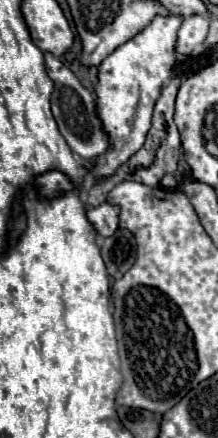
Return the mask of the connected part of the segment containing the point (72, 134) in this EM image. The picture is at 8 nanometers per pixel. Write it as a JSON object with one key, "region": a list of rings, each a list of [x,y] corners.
{"region":[[[50,52],[44,54],[46,56],[46,74],[50,76],[50,80],[54,82],[54,92],[52,92],[52,114],[56,118],[56,124],[62,132],[62,136],[66,138],[68,146],[72,148],[74,154],[82,156],[84,160],[88,158],[96,158],[100,154],[104,154],[104,150],[108,148],[108,138],[104,136],[102,128],[100,128],[100,120],[96,116],[96,106],[94,106],[94,96],[90,90],[86,90],[80,80],[72,74],[70,68],[66,68],[56,56],[52,56]]]}

